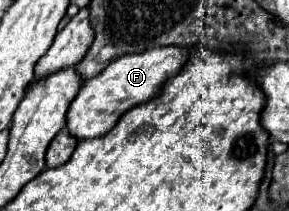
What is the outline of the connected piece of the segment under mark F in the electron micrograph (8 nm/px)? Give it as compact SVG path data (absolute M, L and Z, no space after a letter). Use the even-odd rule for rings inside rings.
M161 46L145 50L141 54L127 54L113 60L101 74L85 82L75 100L71 102L67 112L69 134L77 136L77 140L105 136L127 110L157 98L165 82L177 76L183 70L185 62L189 62L191 52L193 48Z

